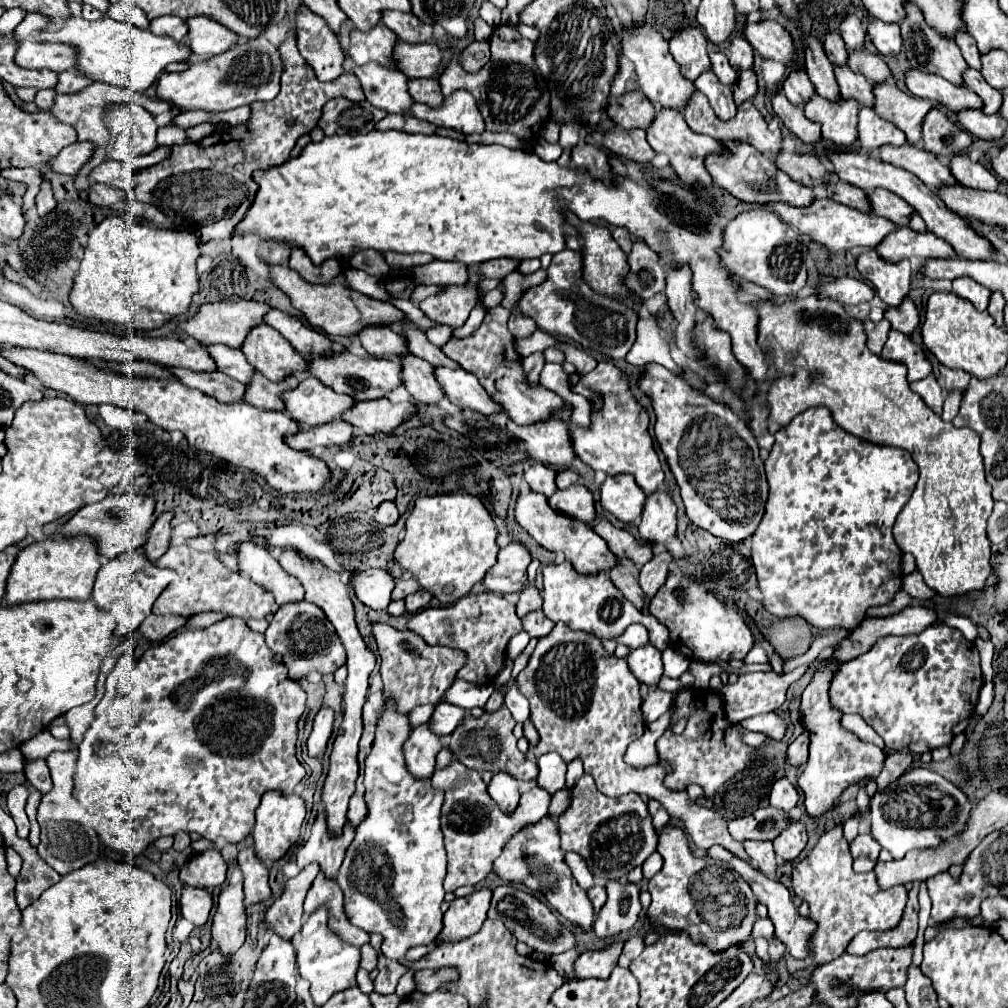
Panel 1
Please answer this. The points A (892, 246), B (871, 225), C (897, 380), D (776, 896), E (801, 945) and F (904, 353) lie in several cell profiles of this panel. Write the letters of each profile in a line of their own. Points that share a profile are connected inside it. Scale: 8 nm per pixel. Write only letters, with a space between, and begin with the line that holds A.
A
B
C
D E
F

